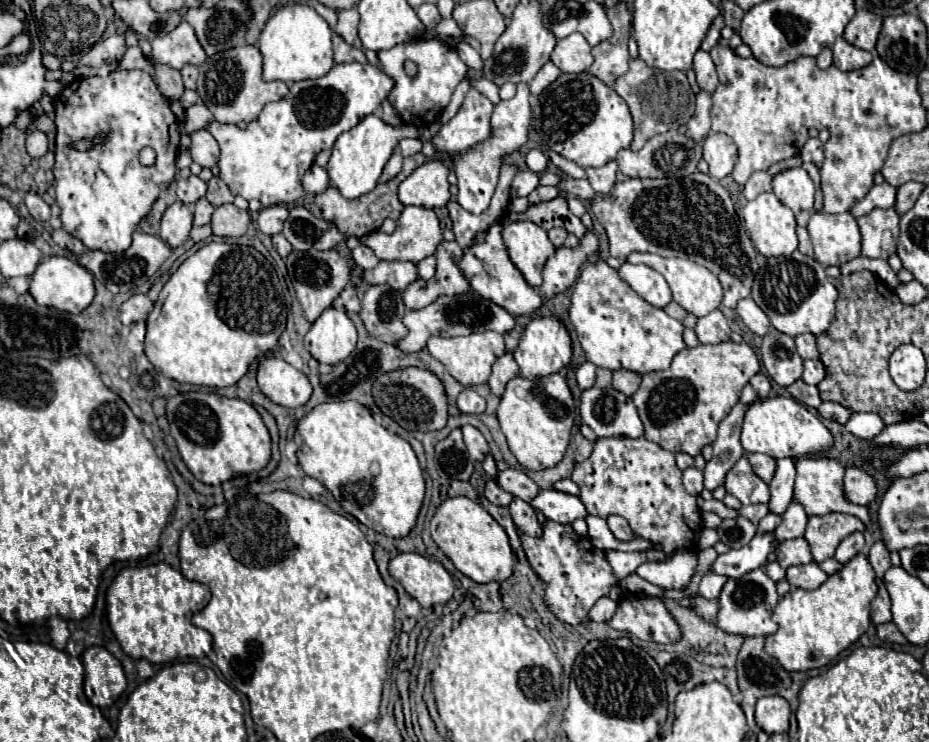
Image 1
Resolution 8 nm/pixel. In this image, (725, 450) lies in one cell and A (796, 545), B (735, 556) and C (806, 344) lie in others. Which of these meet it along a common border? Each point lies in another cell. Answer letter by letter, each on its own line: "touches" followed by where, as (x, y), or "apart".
A: apart
B: apart
C: apart

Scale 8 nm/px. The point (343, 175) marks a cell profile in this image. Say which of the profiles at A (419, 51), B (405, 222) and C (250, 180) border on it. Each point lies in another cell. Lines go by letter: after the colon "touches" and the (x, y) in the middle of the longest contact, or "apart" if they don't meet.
A: touches (410, 123)
B: apart
C: touches (352, 127)

